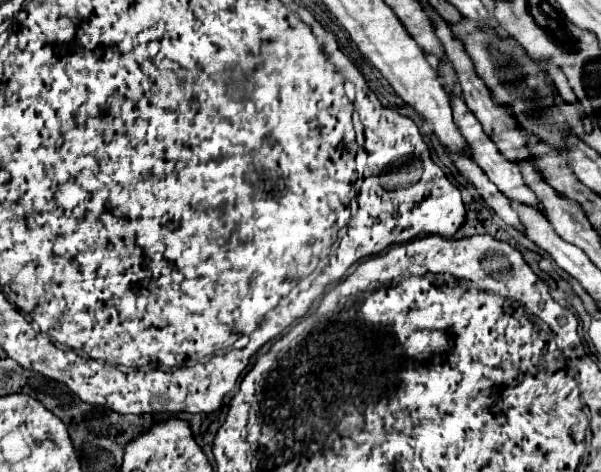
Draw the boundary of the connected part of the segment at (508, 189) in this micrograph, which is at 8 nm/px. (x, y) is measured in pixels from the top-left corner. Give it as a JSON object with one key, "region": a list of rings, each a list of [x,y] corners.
{"region":[[[450,97],[450,101],[452,101],[452,111],[454,111],[454,117],[456,117],[456,125],[460,125],[460,131],[464,133],[464,137],[466,137],[470,149],[472,149],[472,159],[476,161],[476,165],[480,165],[480,169],[488,175],[488,179],[490,179],[510,201],[518,201],[518,203],[522,203],[522,205],[534,207],[534,209],[538,209],[540,213],[544,213],[544,207],[540,205],[540,199],[538,199],[538,197],[534,195],[534,191],[530,191],[530,187],[526,185],[526,181],[524,181],[524,177],[522,177],[518,165],[512,165],[510,161],[506,161],[506,159],[500,155],[500,151],[496,149],[496,145],[492,145],[492,139],[484,133],[480,121],[476,121],[476,117],[472,117],[472,113],[468,111],[468,107],[464,105],[462,99]]]}

